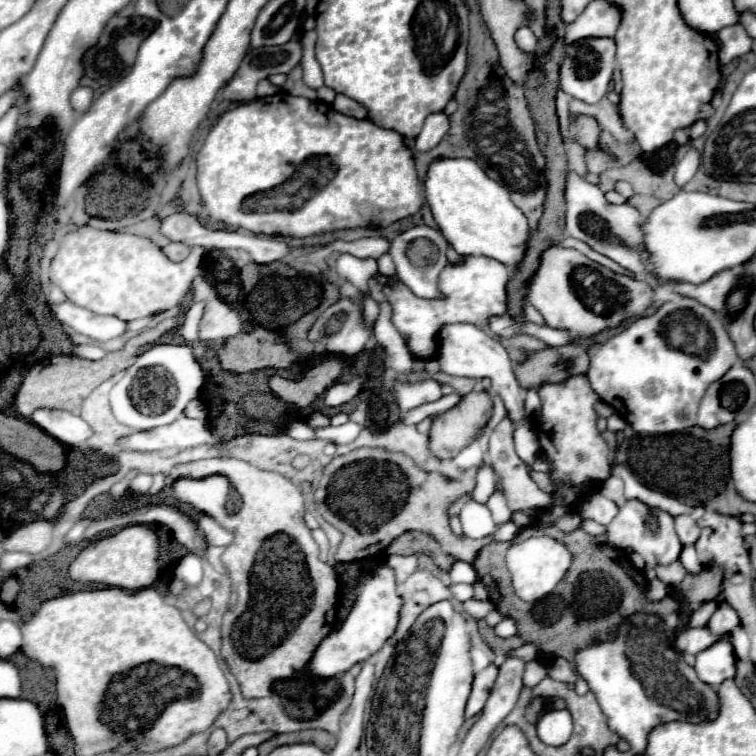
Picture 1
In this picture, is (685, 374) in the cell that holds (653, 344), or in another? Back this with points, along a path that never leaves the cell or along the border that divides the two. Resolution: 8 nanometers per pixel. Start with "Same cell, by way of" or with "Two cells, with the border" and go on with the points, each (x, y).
Same cell, by way of (666, 360)

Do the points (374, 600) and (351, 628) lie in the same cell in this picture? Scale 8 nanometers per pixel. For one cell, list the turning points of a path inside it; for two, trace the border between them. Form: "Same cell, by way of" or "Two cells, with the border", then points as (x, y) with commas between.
Same cell, by way of (360, 614)

